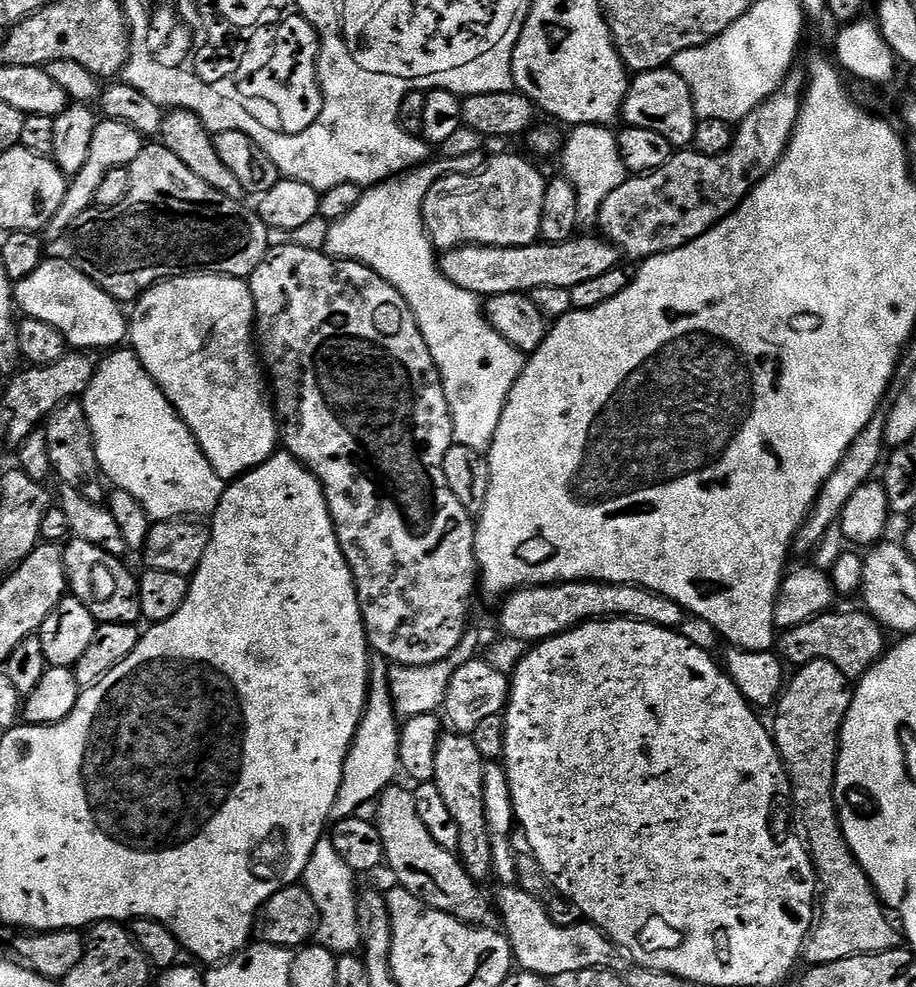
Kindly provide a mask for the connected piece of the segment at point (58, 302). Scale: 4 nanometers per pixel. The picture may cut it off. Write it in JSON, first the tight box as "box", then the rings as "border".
{"box":[14,258,130,350],"border":[[[45,258],[26,278],[15,281],[14,304],[24,316],[38,318],[46,326],[54,326],[62,334],[65,345],[72,350],[112,350],[125,343],[130,332],[130,320],[123,312],[121,301],[115,300],[98,286],[71,259]]]}

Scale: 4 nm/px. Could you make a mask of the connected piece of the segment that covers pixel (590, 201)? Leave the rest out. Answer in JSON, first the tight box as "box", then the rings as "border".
{"box":[562,124,630,226],"border":[[[578,124],[569,131],[572,132],[569,136],[567,133],[562,144],[562,172],[578,194],[578,218],[584,226],[596,224],[602,202],[606,202],[606,198],[614,194],[614,190],[618,190],[618,186],[622,186],[622,182],[630,176],[627,166],[622,162],[616,141],[617,133],[612,131],[611,127],[602,124]]]}

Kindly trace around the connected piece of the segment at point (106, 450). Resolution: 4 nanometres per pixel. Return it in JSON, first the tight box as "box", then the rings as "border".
{"box":[82,350,226,521],"border":[[[116,350],[105,360],[99,361],[94,378],[90,382],[90,386],[84,392],[82,403],[86,410],[86,418],[90,422],[90,430],[94,434],[94,446],[98,454],[98,462],[100,463],[100,471],[104,473],[104,479],[113,489],[120,489],[126,493],[133,495],[141,504],[142,510],[148,515],[150,521],[158,520],[174,520],[177,518],[204,518],[216,511],[216,507],[220,505],[220,499],[226,487],[226,481],[218,475],[214,470],[214,466],[210,466],[210,462],[206,458],[206,454],[198,446],[198,442],[194,438],[194,434],[186,426],[184,419],[174,410],[174,406],[166,398],[166,394],[162,394],[162,390],[154,382],[154,378],[150,378],[150,374],[146,374],[146,370],[142,366],[142,362],[137,358],[135,352],[131,350]]]}

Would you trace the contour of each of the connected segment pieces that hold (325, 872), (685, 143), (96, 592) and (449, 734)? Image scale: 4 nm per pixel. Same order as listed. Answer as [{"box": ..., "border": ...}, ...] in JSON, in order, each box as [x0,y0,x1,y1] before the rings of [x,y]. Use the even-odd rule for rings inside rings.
[{"box":[302,838,361,954],"border":[[[321,838],[318,846],[314,846],[314,854],[310,854],[310,862],[306,862],[306,870],[302,877],[302,887],[314,898],[318,923],[315,943],[334,954],[352,954],[361,947],[360,919],[358,918],[357,873],[352,871],[346,862],[342,862],[342,854],[334,850],[331,839]]]},{"box":[622,66,697,150],"border":[[[670,66],[655,68],[649,72],[638,72],[631,77],[622,109],[622,120],[627,127],[654,130],[662,134],[662,138],[666,138],[666,142],[670,142],[673,149],[684,150],[692,144],[697,119],[694,98],[690,94],[690,86],[686,86],[686,78],[682,78]]]},{"box":[63,538,140,625],"border":[[[72,538],[63,545],[64,573],[68,576],[68,586],[71,595],[77,596],[80,601],[92,612],[92,617],[99,623],[126,622],[139,625],[140,590],[137,577],[123,563],[121,557],[106,554],[106,550],[98,550],[98,546],[90,542]]]},{"box":[434,730,493,882],"border":[[[448,730],[438,742],[438,754],[434,754],[434,774],[438,791],[458,822],[458,838],[460,839],[460,863],[471,874],[472,879],[484,882],[487,876],[493,875],[492,847],[490,846],[490,830],[486,822],[486,802],[484,801],[484,766],[486,761],[478,754],[478,746],[474,746],[471,735]]]}]

